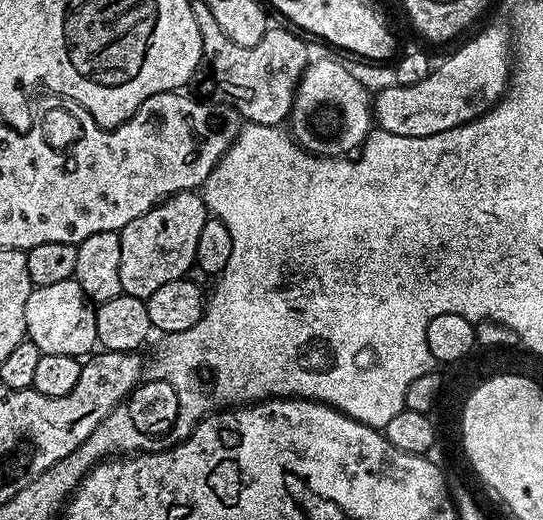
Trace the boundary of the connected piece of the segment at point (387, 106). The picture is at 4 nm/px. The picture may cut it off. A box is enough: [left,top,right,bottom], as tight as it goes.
[372,25,512,137]

